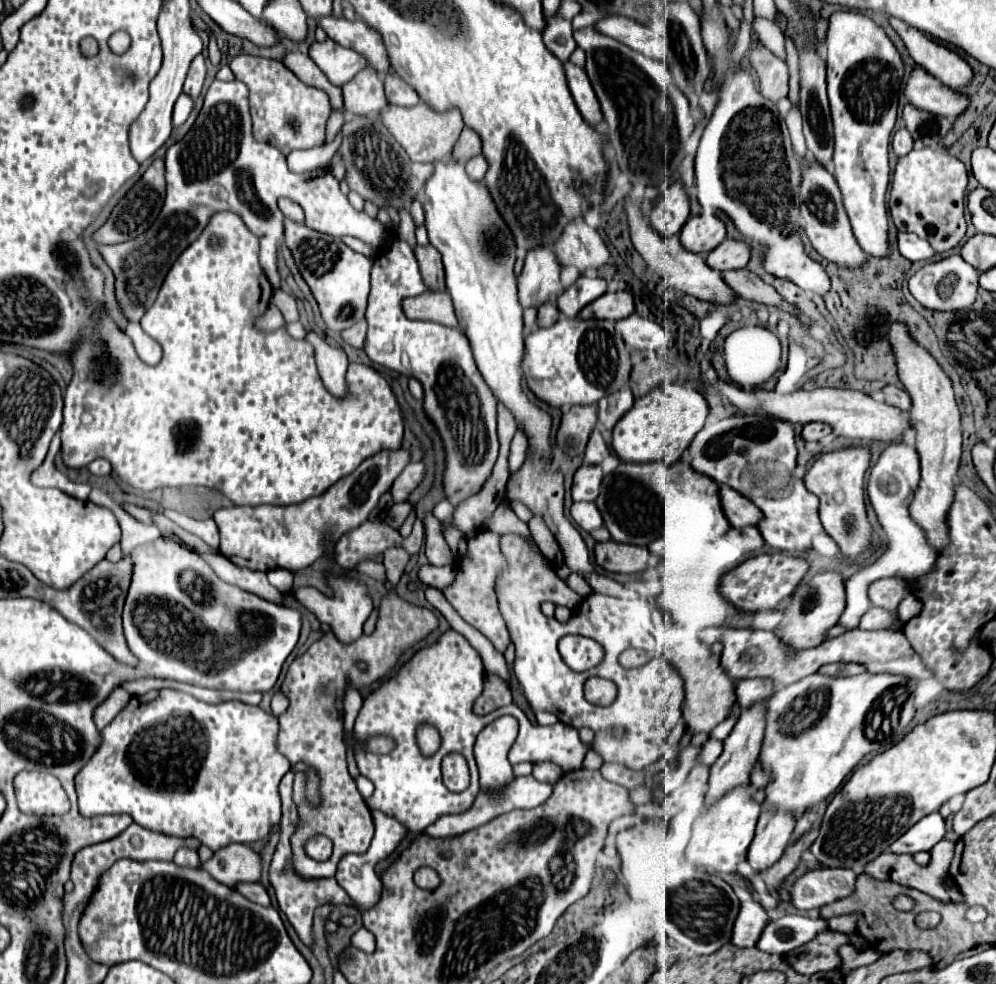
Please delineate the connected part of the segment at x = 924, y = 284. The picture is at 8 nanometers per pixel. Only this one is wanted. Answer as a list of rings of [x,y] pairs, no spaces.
[[[953,254],[937,262],[925,264],[921,270],[917,270],[909,280],[909,290],[925,308],[949,310],[949,312],[965,310],[975,302],[975,294],[979,288],[977,278],[979,278],[979,272],[971,268],[971,264],[967,264],[959,254]]]

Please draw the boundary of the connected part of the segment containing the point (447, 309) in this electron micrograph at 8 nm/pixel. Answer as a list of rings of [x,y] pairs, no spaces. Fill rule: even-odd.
[[[447,292],[421,294],[417,298],[403,300],[403,312],[417,320],[435,320],[445,326],[457,326],[453,304]]]

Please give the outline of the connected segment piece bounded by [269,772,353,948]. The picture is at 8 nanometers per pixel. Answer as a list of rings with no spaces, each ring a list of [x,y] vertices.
[[[287,772],[279,784],[279,794],[281,794],[281,804],[283,804],[283,814],[281,814],[281,822],[279,822],[279,844],[275,850],[275,856],[271,860],[269,866],[269,882],[275,888],[277,894],[277,902],[281,912],[285,912],[289,922],[294,927],[301,941],[313,948],[313,915],[316,906],[326,904],[344,904],[353,906],[350,898],[347,898],[347,892],[337,884],[335,878],[325,878],[325,880],[303,880],[299,878],[291,868],[289,868],[289,854],[291,854],[291,846],[289,846],[289,836],[295,832],[297,826],[297,810],[295,804],[291,800],[291,792],[293,792],[293,772]]]

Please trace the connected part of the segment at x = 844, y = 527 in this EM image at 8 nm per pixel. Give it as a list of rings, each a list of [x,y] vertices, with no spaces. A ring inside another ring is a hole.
[[[845,448],[819,456],[803,476],[805,488],[819,496],[819,516],[825,532],[837,542],[845,558],[857,558],[871,548],[873,526],[865,510],[865,470],[869,468],[869,452],[865,448]]]

